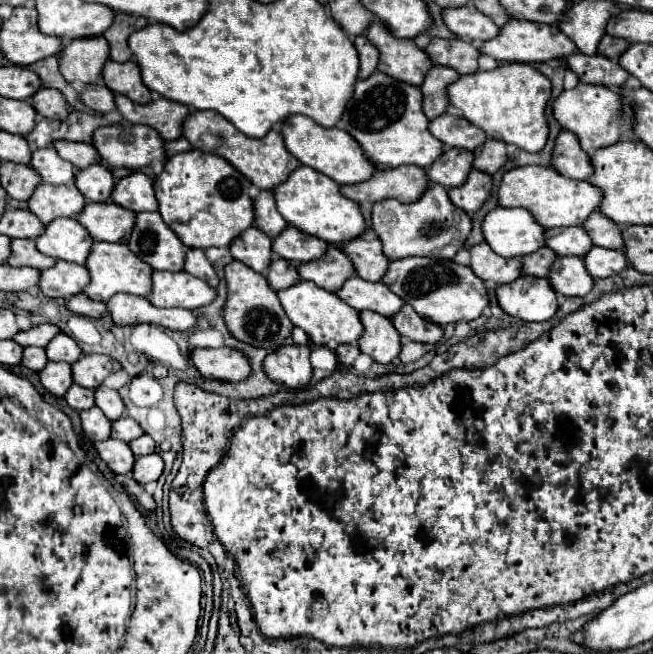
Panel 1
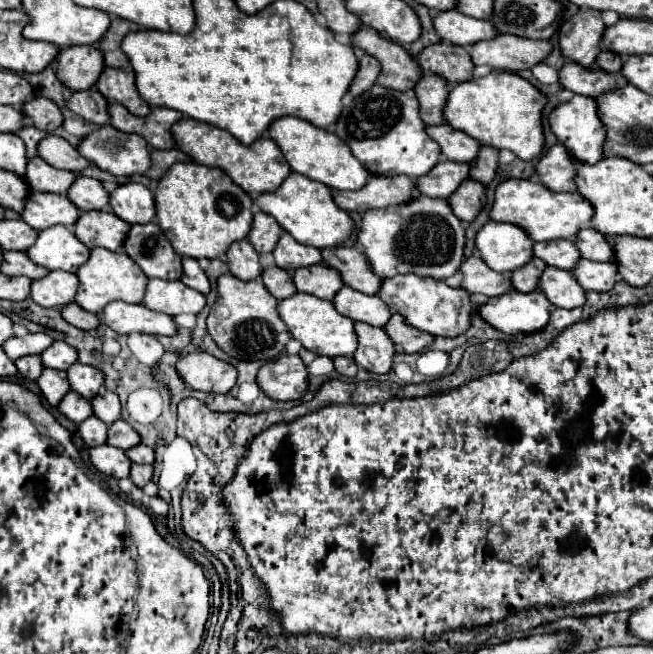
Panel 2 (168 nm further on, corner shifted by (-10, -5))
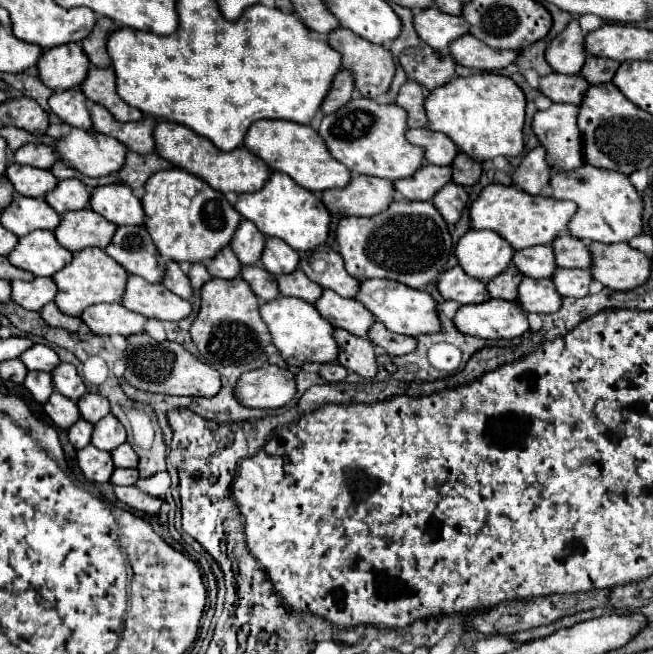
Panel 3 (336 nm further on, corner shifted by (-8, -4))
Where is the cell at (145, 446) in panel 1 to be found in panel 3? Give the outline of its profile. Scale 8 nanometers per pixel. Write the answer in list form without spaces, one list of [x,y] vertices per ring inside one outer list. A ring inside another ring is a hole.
[[[128,442],[118,446],[116,450],[112,450],[112,460],[114,460],[114,466],[120,466],[120,468],[136,468],[138,466],[138,454],[134,452],[134,448]]]

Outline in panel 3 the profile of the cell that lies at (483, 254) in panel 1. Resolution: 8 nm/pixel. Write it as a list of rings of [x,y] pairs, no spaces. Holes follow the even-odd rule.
[[[454,266],[440,274],[438,290],[446,300],[454,300],[460,304],[478,304],[488,300],[486,282],[468,278],[468,274],[460,270],[460,266]]]

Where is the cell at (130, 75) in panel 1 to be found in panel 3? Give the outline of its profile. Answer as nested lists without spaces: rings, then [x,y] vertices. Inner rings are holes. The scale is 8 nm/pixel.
[[[92,66],[80,88],[90,100],[106,106],[114,114],[114,118],[120,120],[120,122],[132,122],[132,120],[144,118],[144,114],[140,110],[128,106],[122,98],[118,98],[118,94],[116,94],[116,74],[114,74],[112,68]]]

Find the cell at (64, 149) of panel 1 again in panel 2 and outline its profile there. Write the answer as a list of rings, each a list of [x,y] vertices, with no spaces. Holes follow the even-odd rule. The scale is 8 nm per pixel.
[[[46,135],[38,143],[38,157],[42,157],[48,165],[66,171],[82,171],[90,167],[90,163],[86,163],[86,159],[82,159],[82,155],[78,155],[66,139],[56,135]]]

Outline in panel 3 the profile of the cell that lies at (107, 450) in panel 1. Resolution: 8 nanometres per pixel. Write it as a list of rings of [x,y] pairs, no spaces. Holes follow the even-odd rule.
[[[86,446],[82,450],[78,450],[78,466],[82,468],[84,476],[92,482],[110,482],[112,478],[112,470],[114,470],[114,462],[112,462],[112,454],[110,452],[102,452],[96,446]]]

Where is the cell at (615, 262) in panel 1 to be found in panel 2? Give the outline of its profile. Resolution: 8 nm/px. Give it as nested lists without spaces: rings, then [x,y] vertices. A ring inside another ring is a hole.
[[[580,259],[570,273],[576,277],[578,285],[584,291],[610,291],[616,283],[614,263],[590,263]]]

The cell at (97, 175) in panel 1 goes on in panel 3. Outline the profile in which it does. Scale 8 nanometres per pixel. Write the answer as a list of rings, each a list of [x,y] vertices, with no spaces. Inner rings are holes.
[[[78,178],[62,180],[52,192],[46,194],[46,202],[58,212],[70,212],[70,210],[84,210],[90,202],[90,192],[86,184]]]

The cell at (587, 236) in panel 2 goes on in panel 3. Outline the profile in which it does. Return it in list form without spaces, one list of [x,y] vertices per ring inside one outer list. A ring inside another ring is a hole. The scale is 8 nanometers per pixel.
[[[560,234],[552,242],[556,264],[560,268],[590,268],[592,254],[588,254],[588,244],[580,238],[572,238],[570,234]]]

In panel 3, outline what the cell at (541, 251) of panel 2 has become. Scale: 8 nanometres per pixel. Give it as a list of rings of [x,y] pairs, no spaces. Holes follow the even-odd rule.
[[[530,246],[518,250],[512,258],[512,264],[530,278],[550,278],[556,270],[556,260],[552,254],[552,246]]]

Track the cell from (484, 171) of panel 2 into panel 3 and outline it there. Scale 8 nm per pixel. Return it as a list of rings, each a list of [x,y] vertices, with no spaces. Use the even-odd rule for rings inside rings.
[[[458,154],[452,162],[454,174],[452,180],[462,186],[474,186],[478,178],[482,176],[482,164],[478,164],[474,158],[468,158],[466,154]]]

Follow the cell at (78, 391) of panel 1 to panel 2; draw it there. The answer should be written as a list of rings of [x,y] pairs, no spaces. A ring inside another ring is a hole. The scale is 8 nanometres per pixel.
[[[68,391],[62,401],[58,403],[58,411],[68,417],[72,423],[82,423],[84,419],[88,419],[92,415],[90,411],[90,401],[88,399],[82,399],[82,395],[74,393],[74,391]]]

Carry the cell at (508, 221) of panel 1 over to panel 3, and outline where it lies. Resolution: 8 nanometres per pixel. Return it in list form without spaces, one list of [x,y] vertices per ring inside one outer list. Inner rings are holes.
[[[470,230],[460,238],[456,256],[466,274],[480,280],[492,280],[510,266],[514,250],[494,230]]]

